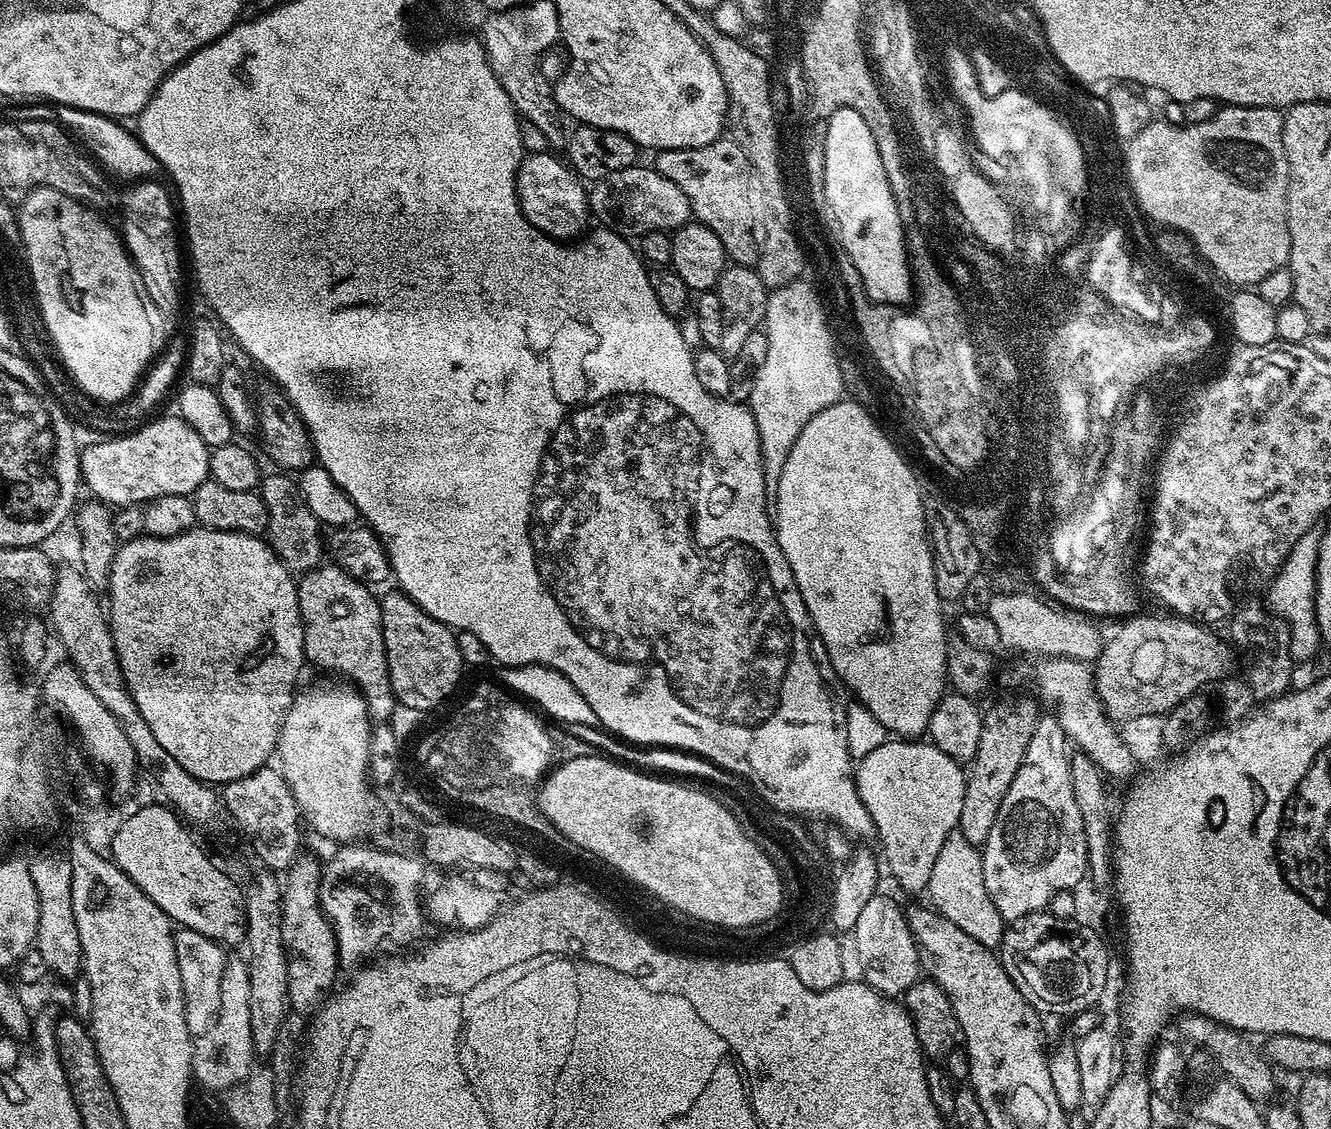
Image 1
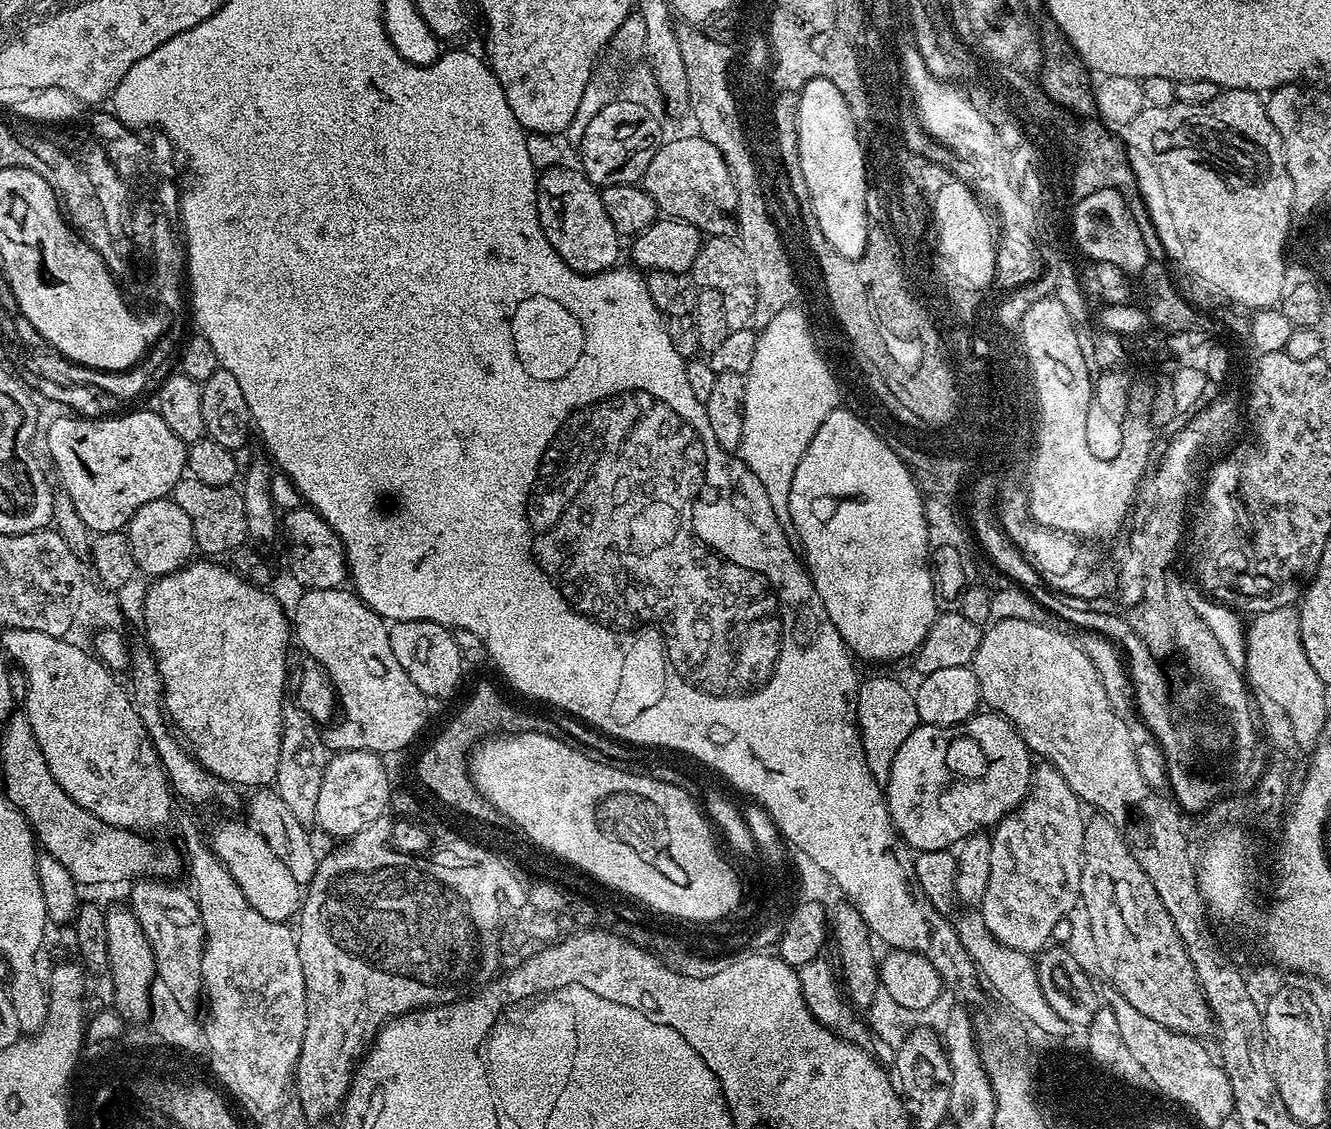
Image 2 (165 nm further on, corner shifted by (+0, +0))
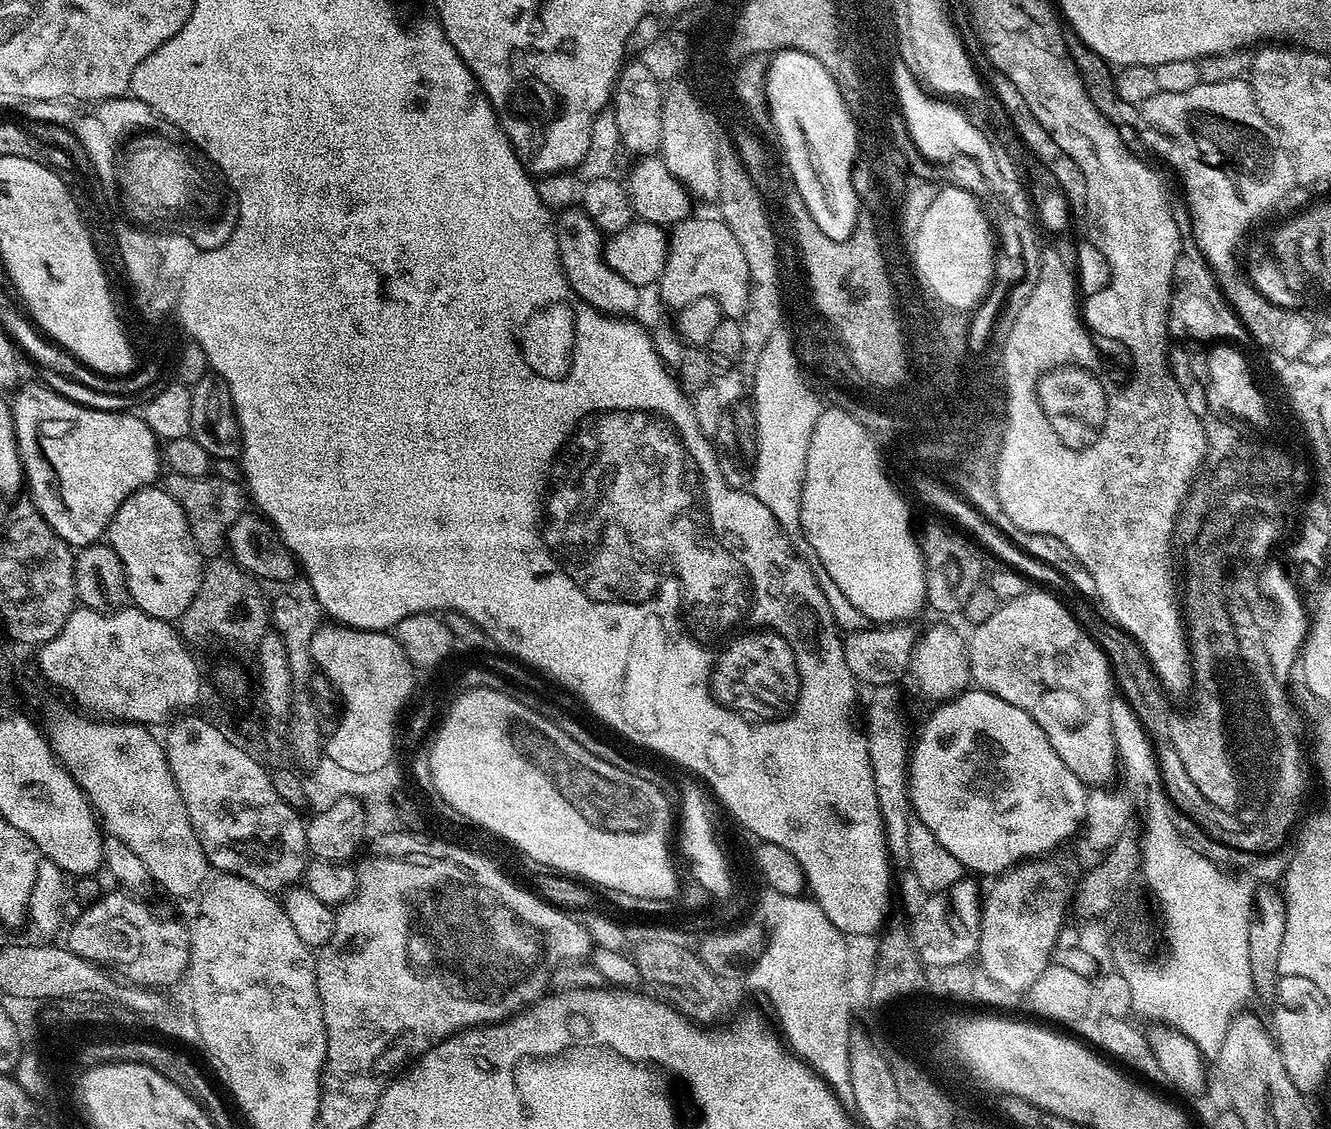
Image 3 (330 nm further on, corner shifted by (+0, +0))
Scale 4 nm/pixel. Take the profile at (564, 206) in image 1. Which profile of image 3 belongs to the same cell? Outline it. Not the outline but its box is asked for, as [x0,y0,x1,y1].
[555,207,641,318]

